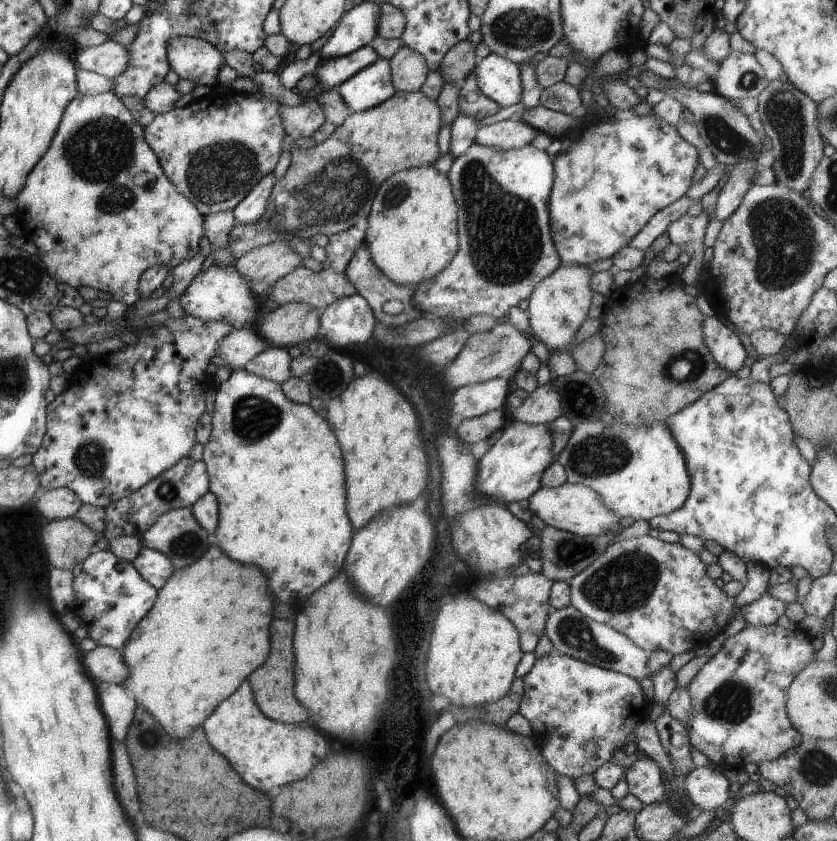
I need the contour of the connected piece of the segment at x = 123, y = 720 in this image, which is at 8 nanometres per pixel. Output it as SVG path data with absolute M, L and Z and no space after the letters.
M102 682L98 686L98 698L110 726L110 736L118 742L124 742L136 710L134 696L121 684Z

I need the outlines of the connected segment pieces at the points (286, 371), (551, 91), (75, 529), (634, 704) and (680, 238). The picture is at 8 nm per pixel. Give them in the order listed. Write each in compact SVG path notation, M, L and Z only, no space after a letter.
M268 346L247 362L245 369L250 374L282 384L292 377L292 358L288 351L287 348Z
M564 81L558 82L543 90L540 105L568 115L580 113L582 110L580 91Z
M74 517L50 520L42 529L50 566L72 569L95 550L100 537Z
M554 651L544 658L536 659L536 664L526 674L524 682L525 690L519 712L532 724L536 740L542 746L542 756L549 766L570 779L593 774L604 762L611 760L614 750L624 750L631 744L635 746L632 730L649 715L652 708L651 701L646 702L636 679Z
M702 210L698 216L688 216L688 214L680 216L665 231L670 243L678 244L682 252L690 255L690 263L679 277L683 285L692 291L693 286L700 278L700 272L706 269L703 258L706 248L705 233L708 224L710 224L710 217L706 211Z

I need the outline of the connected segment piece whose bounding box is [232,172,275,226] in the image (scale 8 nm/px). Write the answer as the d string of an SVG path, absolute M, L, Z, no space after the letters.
M270 172L232 210L234 212L234 226L240 226L240 224L242 226L244 224L250 226L252 222L258 222L258 218L264 218L264 212L266 212L266 206L268 206L268 198L270 198L274 186L274 174Z

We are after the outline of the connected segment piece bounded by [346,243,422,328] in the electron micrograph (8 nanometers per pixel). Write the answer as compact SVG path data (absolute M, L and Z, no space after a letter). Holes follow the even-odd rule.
M362 243L362 246L356 250L356 254L352 256L348 267L346 268L346 276L350 283L356 288L356 292L359 296L362 296L374 312L374 317L379 322L384 322L386 326L405 326L412 320L417 320L418 316L422 315L422 312L417 309L416 304L413 303L414 287L411 286L398 286L394 282L390 282L390 278L386 278L380 270L371 261L370 252L366 248L366 243ZM388 301L398 301L403 304L403 310L396 316L390 316L385 314L382 310L384 303Z

